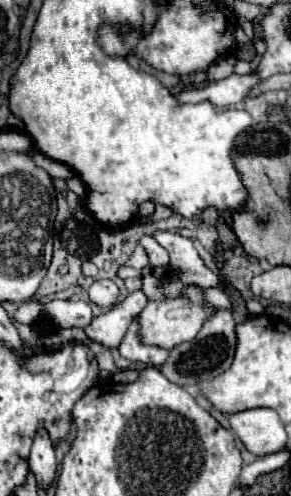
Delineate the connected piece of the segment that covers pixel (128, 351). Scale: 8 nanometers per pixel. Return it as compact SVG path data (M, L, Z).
M133 318L133 322L129 324L129 330L125 332L119 344L119 354L131 362L143 362L147 366L161 366L167 360L169 350L143 344L143 340L139 340L139 320Z

